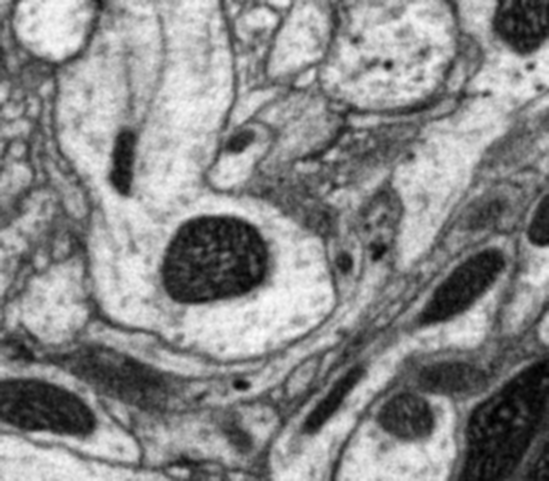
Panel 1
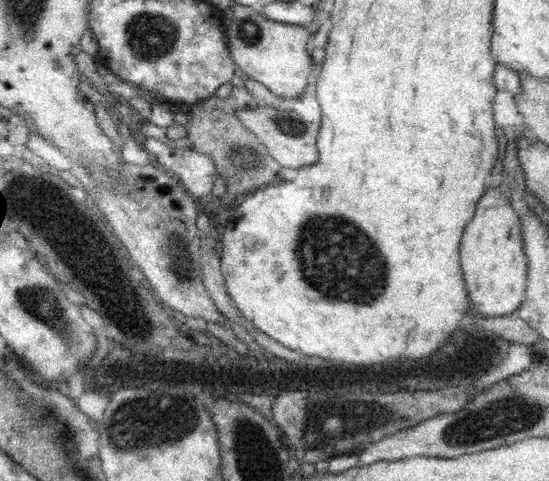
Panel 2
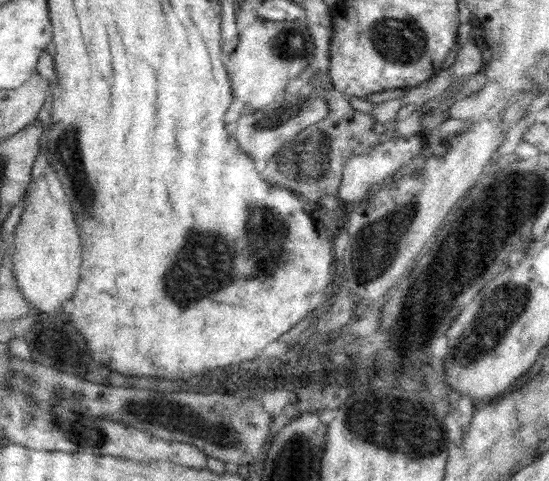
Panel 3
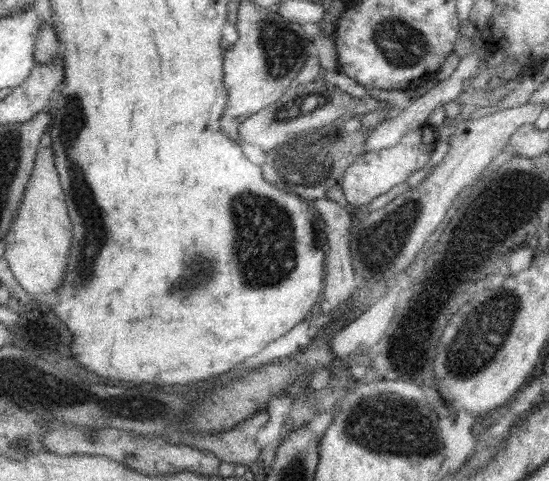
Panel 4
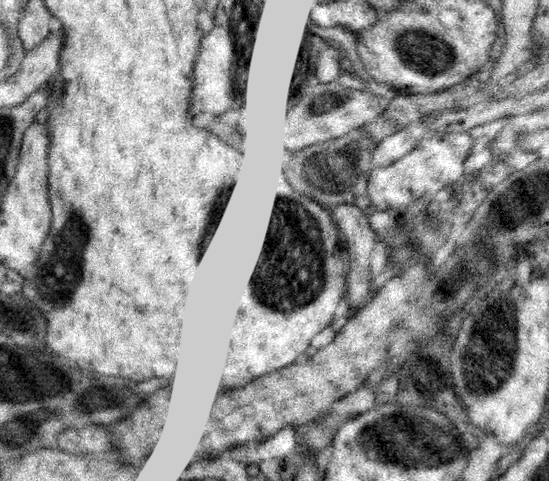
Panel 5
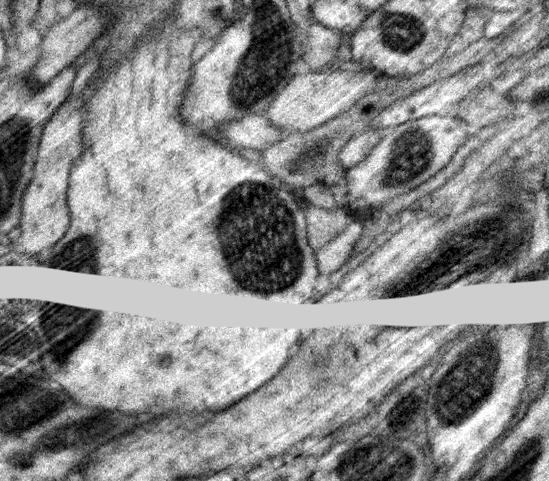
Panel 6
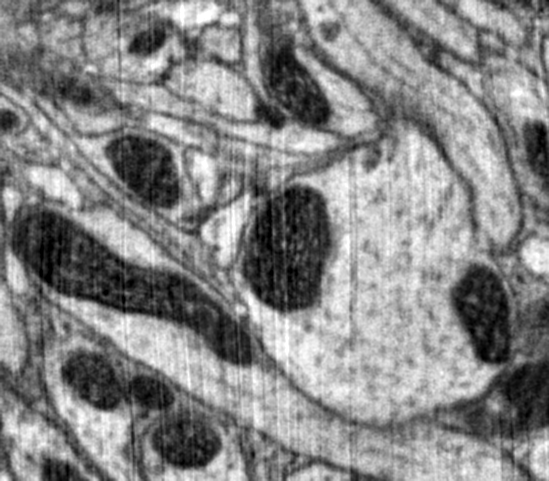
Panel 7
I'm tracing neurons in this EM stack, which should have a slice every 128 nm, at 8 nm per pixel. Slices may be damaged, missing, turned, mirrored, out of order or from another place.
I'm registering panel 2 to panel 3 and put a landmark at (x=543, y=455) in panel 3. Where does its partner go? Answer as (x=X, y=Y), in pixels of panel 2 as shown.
(x=5, y=455)

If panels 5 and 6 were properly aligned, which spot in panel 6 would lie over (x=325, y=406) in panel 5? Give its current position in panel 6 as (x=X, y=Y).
(x=311, y=426)

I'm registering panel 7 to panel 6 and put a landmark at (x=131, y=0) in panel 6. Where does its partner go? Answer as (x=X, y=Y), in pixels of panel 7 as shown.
(x=409, y=15)

